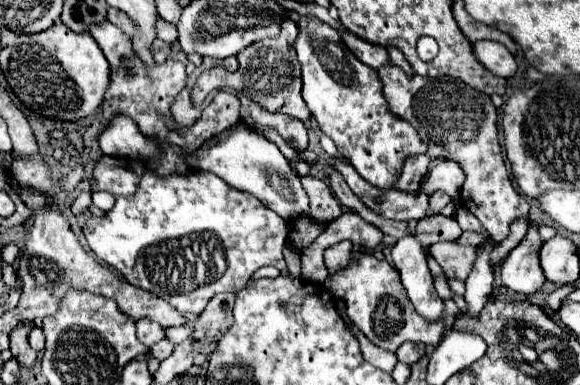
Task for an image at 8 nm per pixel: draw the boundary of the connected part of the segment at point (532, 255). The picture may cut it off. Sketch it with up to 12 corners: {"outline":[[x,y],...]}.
{"outline":[[531,223],[501,265],[503,285],[533,295],[545,283],[543,239]]}

